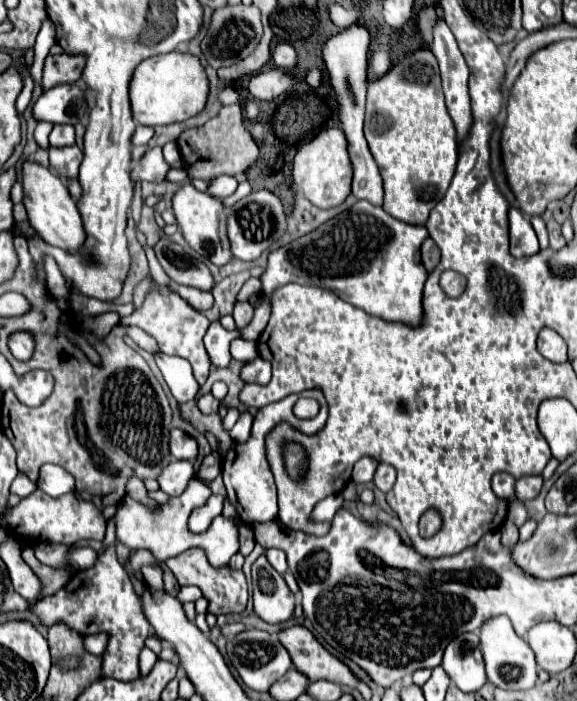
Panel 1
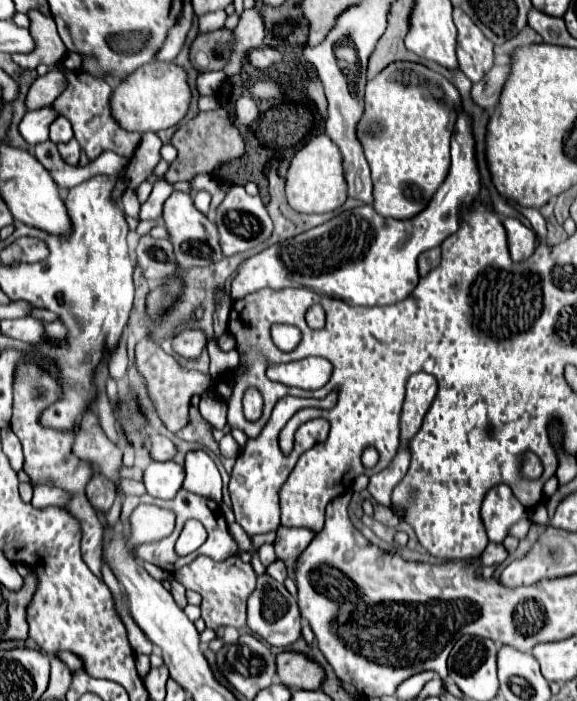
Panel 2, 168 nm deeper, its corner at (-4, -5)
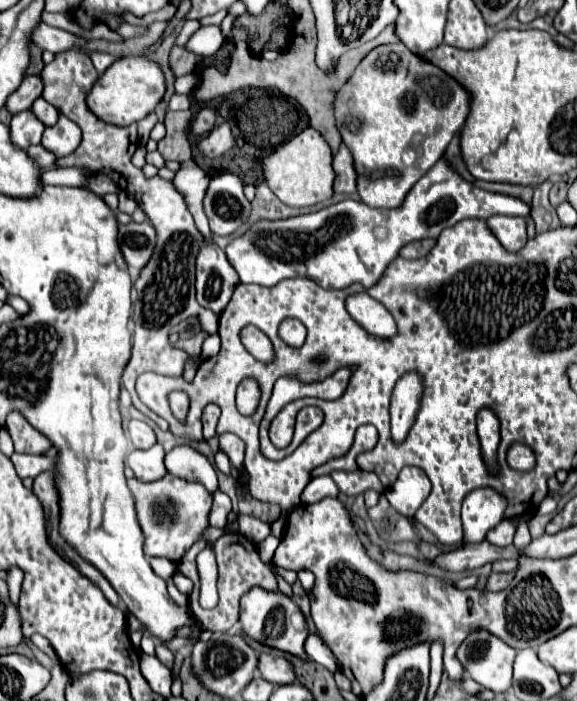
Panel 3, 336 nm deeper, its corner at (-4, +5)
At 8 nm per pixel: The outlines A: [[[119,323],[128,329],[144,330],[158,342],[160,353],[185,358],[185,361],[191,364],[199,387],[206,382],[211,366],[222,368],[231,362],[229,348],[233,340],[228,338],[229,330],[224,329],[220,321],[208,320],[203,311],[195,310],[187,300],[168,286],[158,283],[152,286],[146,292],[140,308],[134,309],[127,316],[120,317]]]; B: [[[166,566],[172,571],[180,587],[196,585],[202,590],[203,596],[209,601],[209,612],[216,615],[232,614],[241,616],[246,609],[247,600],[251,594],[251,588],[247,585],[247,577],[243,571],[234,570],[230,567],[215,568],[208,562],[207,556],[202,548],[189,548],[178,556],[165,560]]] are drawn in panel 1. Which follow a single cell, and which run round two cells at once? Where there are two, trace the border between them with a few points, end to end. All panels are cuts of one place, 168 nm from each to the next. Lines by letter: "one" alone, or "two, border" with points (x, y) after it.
A: two, border (211, 322), (202, 340), (209, 360), (213, 365)
B: one

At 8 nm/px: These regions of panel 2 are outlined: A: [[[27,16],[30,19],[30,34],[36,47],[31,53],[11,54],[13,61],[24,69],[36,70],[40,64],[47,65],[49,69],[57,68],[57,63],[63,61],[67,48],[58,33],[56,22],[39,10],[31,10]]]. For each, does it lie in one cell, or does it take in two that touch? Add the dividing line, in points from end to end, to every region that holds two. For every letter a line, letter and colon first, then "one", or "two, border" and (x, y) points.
A: one

